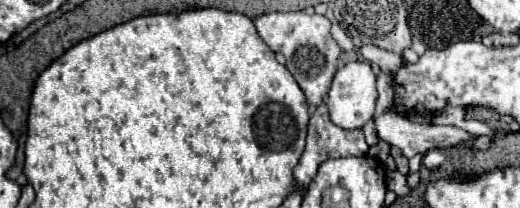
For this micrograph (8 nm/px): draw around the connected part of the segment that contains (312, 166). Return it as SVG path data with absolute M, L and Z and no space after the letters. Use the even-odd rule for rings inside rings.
M319 106L313 114L311 114L311 120L309 120L309 134L307 134L307 146L305 146L305 152L299 160L299 164L295 166L293 170L293 178L295 178L295 192L297 190L305 190L309 186L309 182L315 178L317 174L317 168L321 162L329 160L329 158L341 158L341 156L365 156L369 150L367 142L365 142L365 136L363 136L363 130L343 130L339 126L335 126L331 120L329 120L329 112L327 112L327 106Z

